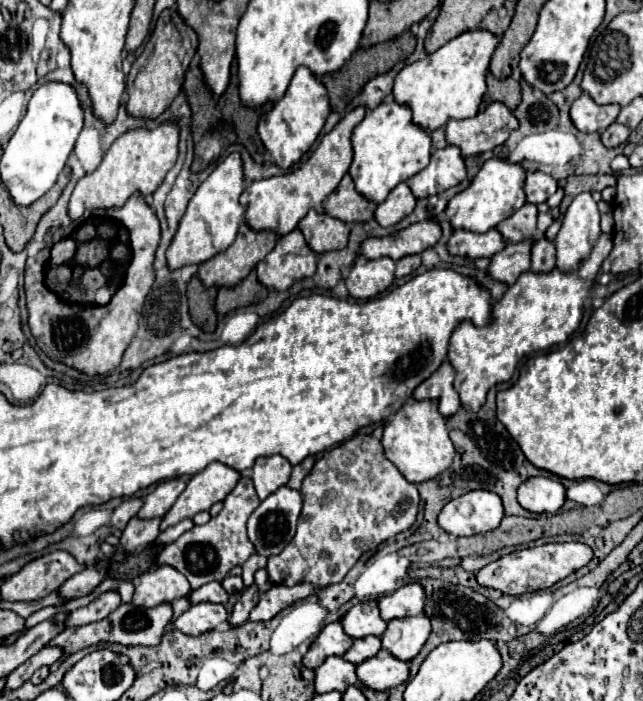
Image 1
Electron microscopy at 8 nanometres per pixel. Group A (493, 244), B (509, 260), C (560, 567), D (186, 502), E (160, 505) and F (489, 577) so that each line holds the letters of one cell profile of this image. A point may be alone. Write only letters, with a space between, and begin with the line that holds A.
A
B
C F
D
E

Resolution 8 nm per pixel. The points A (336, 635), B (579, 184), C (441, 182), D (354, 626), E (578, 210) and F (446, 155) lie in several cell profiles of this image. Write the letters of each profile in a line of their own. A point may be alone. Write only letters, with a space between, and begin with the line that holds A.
A
B
C F
D
E

